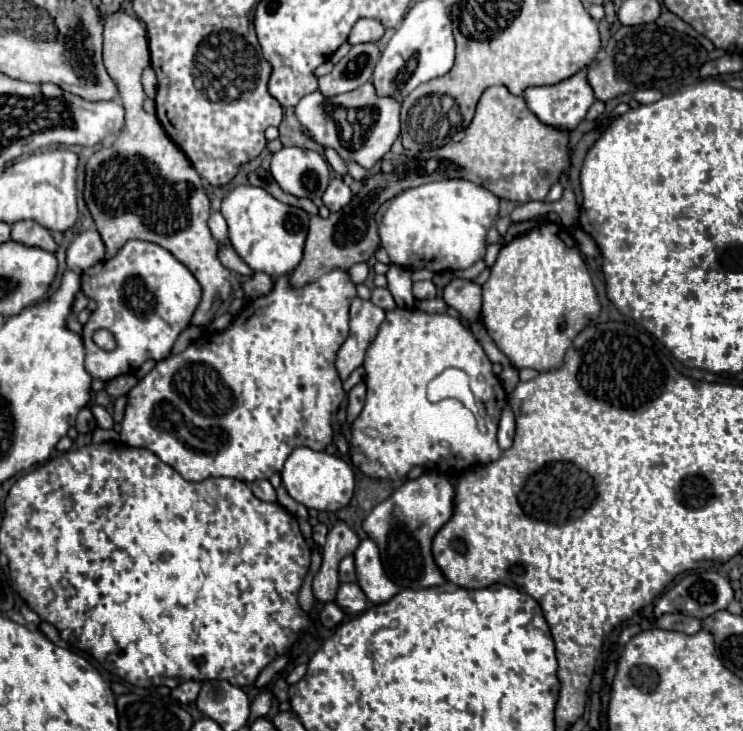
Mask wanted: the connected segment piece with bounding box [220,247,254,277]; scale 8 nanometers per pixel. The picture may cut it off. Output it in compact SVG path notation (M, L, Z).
M220 247L220 259L222 263L230 269L230 271L236 271L240 275L246 275L246 277L252 277L254 271L242 261L242 257L238 257L238 253L234 253L234 249L230 247Z

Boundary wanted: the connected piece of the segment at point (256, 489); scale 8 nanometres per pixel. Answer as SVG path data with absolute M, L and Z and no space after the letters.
M262 479L262 481L252 481L252 483L250 483L250 489L252 489L252 493L254 493L258 499L262 499L262 501L276 501L276 491L274 491L274 487L270 485L270 481L266 481L266 479Z

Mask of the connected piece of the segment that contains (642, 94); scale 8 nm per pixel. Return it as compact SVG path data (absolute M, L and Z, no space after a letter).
M646 89L646 91L636 91L636 93L634 93L634 99L636 99L638 103L642 103L642 105L654 103L654 101L658 101L658 99L662 99L662 97L664 97L664 93L658 91L658 89Z

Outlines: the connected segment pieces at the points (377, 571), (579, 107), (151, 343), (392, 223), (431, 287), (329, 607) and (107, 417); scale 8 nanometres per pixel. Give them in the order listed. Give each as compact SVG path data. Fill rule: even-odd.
M372 539L360 541L354 553L354 563L356 563L358 585L364 589L368 601L386 603L390 597L398 593L398 587L386 577L382 569L378 547L374 545Z
M586 71L550 87L530 87L524 91L524 99L542 123L568 129L574 129L594 103Z
M128 241L112 259L86 269L82 273L82 291L96 301L96 309L82 331L86 371L102 381L134 373L148 359L166 359L178 335L190 325L202 297L200 283L188 267L172 257L170 251L146 241ZM96 329L112 331L118 349L108 353L96 347L92 341Z
M446 179L406 189L398 197L394 197L394 201L390 203L386 215L378 225L382 247L386 249L392 263L408 269L426 267L430 271L446 271L446 269L472 267L486 253L486 233L498 217L498 201L500 199L490 191L464 179Z
M432 281L414 283L414 297L416 299L432 299L432 297L436 297L436 293L438 293L438 289Z
M326 603L324 605L324 609L322 609L322 613L320 613L320 621L322 621L322 625L326 625L326 627L336 627L338 623L342 623L344 621L344 617L346 617L346 613L342 611L342 607L338 605L338 603Z
M95 404L91 407L91 411L98 423L98 426L102 429L113 429L115 425L113 418L108 411L100 411L99 407L103 406Z

